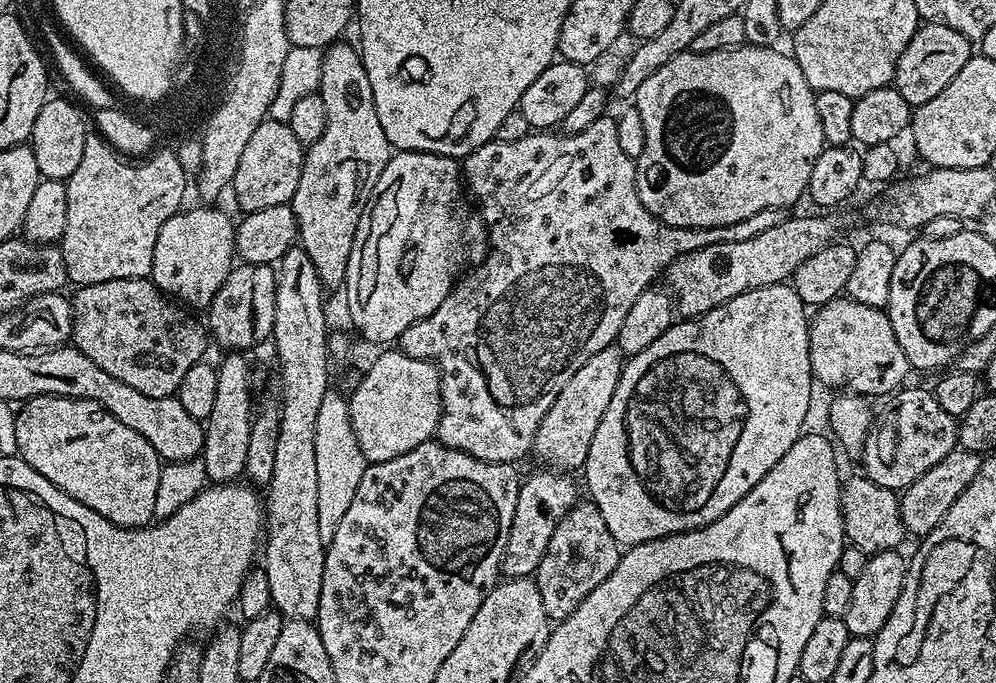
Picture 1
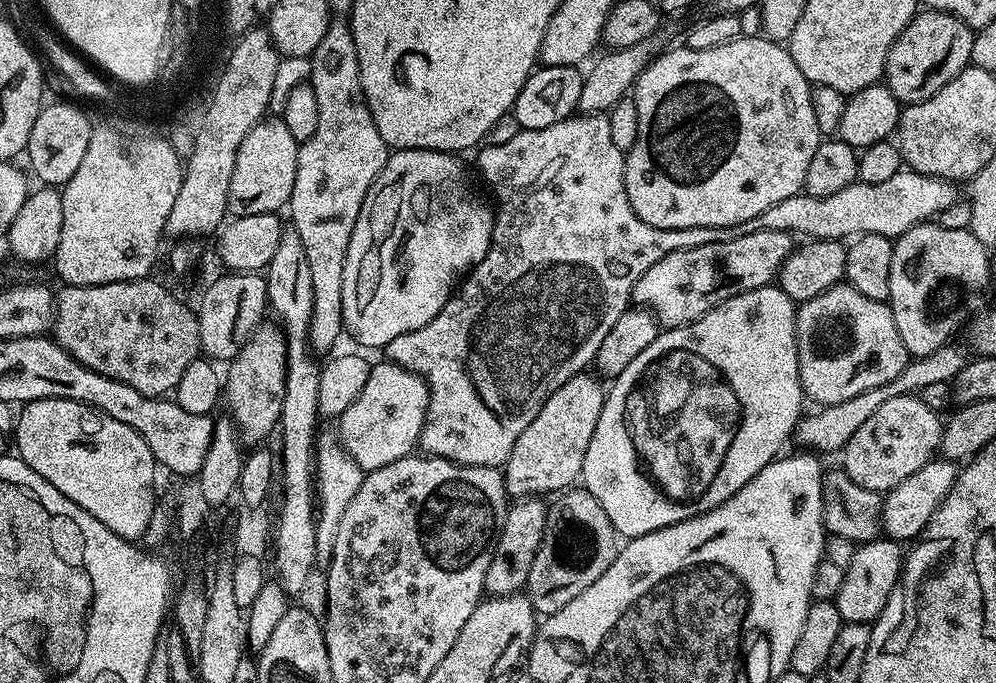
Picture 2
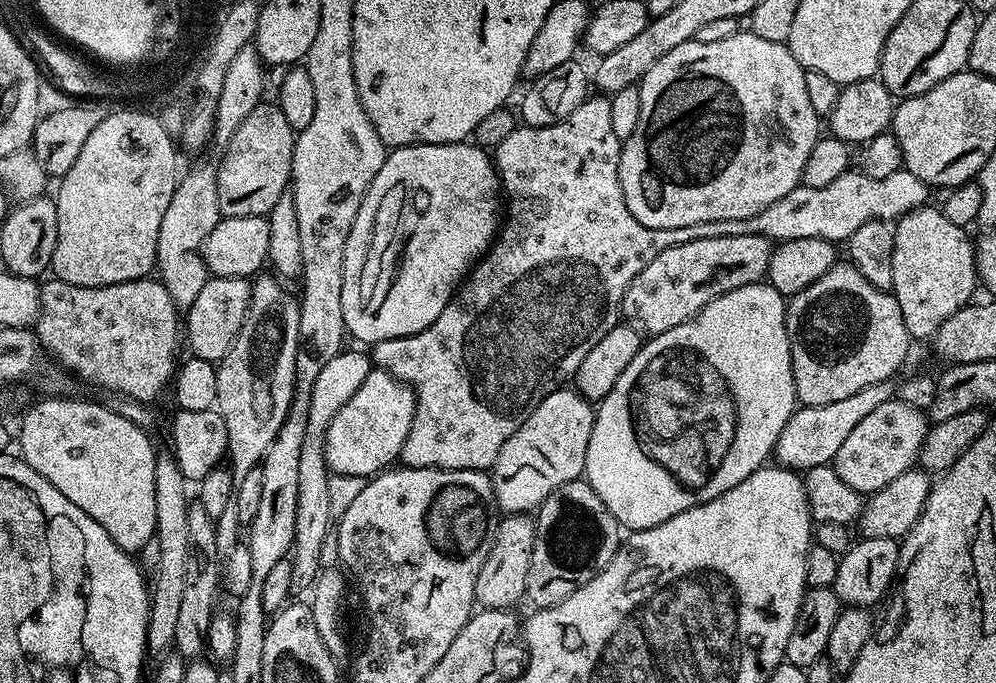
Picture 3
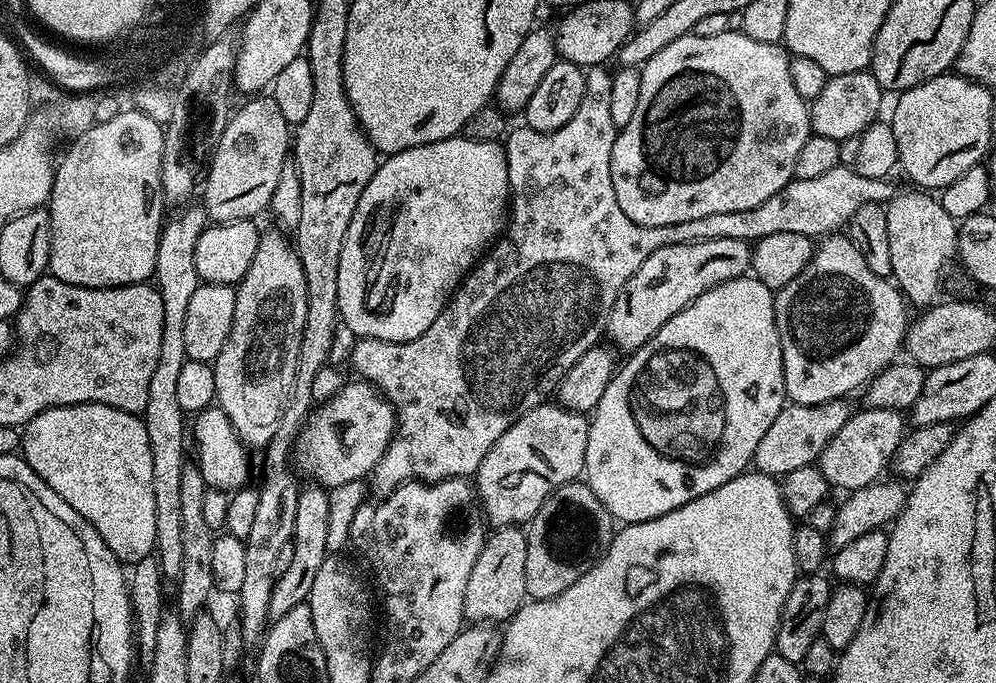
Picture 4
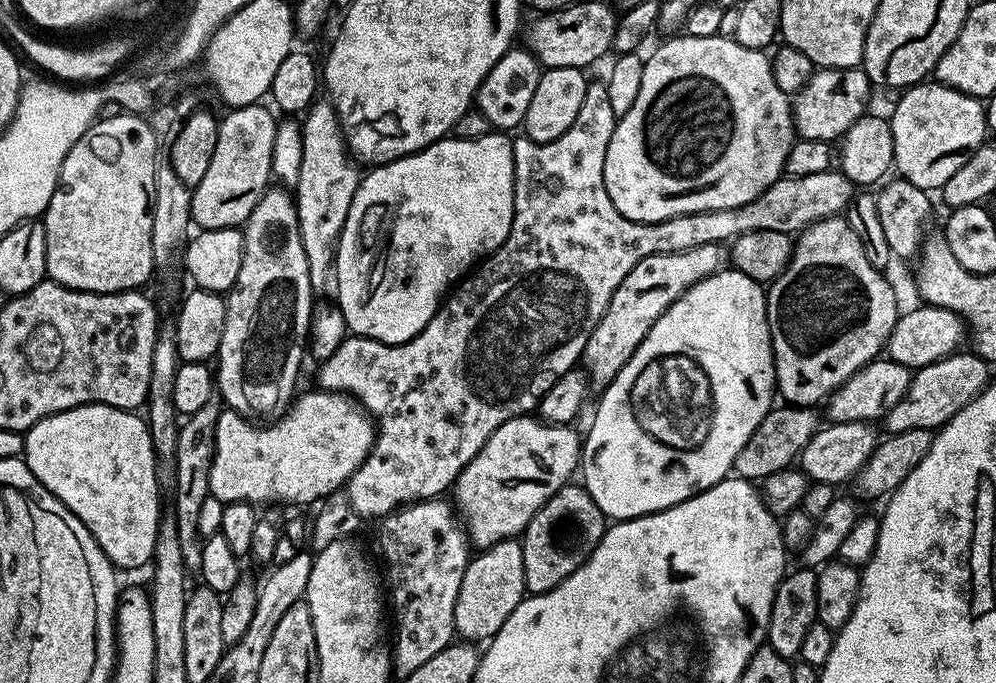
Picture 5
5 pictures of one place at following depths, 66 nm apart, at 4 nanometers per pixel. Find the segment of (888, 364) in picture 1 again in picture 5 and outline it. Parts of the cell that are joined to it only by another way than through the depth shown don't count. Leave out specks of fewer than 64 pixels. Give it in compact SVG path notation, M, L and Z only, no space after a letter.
M843 215L831 216L825 220L819 220L809 228L795 237L792 249L792 261L782 270L777 280L767 285L766 295L768 297L768 325L770 326L770 338L772 339L772 353L774 354L774 370L776 371L776 390L781 397L785 396L787 403L792 406L816 406L816 403L827 401L836 389L841 388L848 379L860 370L865 368L871 360L877 359L885 351L888 339L890 338L897 316L901 315L902 308L896 305L896 292L892 289L890 281L884 277L881 269L875 268L866 258L866 250L862 250L862 238L854 234L847 219Z

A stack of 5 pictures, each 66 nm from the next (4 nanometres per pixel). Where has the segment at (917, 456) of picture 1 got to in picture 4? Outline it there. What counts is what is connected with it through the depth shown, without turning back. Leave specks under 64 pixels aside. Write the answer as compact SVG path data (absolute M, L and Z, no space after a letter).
M861 408L861 412L853 411L846 426L834 434L818 461L819 470L828 485L833 489L845 488L843 491L848 494L877 483L885 475L883 472L889 471L892 459L896 457L906 435L905 417L901 413L885 408Z

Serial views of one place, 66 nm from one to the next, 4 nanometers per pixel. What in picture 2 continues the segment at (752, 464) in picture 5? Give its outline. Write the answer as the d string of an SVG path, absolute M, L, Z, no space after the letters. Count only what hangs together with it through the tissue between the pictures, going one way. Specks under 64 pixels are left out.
M956 342L943 344L934 354L909 359L908 365L895 378L890 378L890 382L886 382L874 390L866 390L846 402L821 407L816 410L820 412L814 413L813 416L805 415L796 425L795 443L800 443L801 449L811 450L816 454L839 453L843 449L844 443L854 434L854 430L858 430L858 426L862 426L862 422L866 422L866 418L870 418L870 414L874 414L874 410L878 410L878 406L882 406L882 402L890 402L890 398L918 394L926 386L937 382L946 382L951 385L952 381L956 379L956 375L966 367L970 359L969 353L963 347L961 348L956 345Z

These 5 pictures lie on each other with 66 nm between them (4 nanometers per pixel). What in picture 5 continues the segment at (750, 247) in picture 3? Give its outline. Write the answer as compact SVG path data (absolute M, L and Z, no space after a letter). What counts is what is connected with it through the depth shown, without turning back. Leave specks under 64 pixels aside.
M707 244L706 246L694 246L694 250L682 250L681 252L659 252L650 258L642 258L626 278L614 290L614 298L610 298L610 306L606 306L606 314L598 322L594 334L584 347L582 368L586 373L589 385L593 389L603 390L622 370L626 362L638 350L642 338L650 334L650 326L666 314L666 310L679 296L690 286L702 282L707 276L715 272L724 271L730 260L730 252L725 245Z

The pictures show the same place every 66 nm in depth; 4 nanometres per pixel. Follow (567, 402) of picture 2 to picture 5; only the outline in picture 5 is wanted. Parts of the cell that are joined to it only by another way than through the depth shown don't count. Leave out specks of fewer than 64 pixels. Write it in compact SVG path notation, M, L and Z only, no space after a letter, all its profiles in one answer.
M532 414L510 418L490 434L486 446L460 471L454 485L454 507L477 549L519 537L545 502L577 475L582 436L574 429L546 424Z

